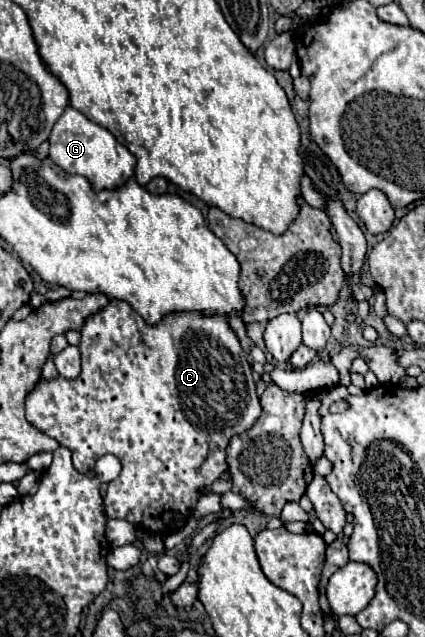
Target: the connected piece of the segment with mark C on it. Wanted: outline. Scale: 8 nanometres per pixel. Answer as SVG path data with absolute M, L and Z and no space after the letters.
M112 298L100 312L88 316L82 328L82 342L80 342L80 352L82 352L82 372L74 380L64 380L64 378L54 378L54 380L40 380L36 388L28 394L26 398L26 418L30 424L34 424L38 430L44 434L52 436L58 440L62 446L70 448L72 452L72 462L78 472L88 472L92 464L104 454L114 454L122 462L122 472L116 480L112 480L106 488L104 496L104 508L108 518L122 518L132 524L142 526L146 532L156 532L156 534L168 534L172 528L172 520L186 520L192 516L192 506L194 502L202 496L200 488L210 486L214 480L220 478L222 472L226 472L226 446L234 434L246 432L260 416L260 400L256 396L256 386L252 380L252 368L246 360L246 352L240 346L240 340L236 338L234 330L230 328L228 320L222 316L200 316L200 312L170 312L164 316L164 320L156 326L148 326L134 308L124 302Z

